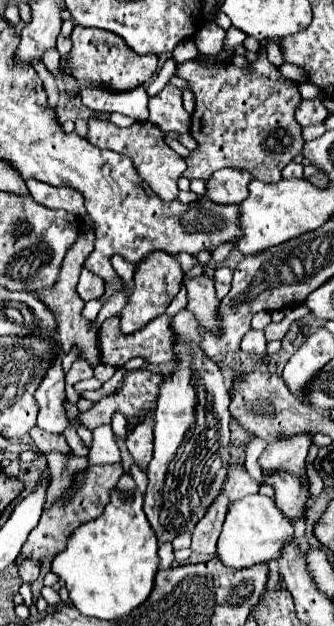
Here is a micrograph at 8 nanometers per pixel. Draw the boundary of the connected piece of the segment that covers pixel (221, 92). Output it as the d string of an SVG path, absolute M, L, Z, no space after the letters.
M265 47L259 49L257 59L249 61L245 69L235 67L233 63L207 63L201 57L195 57L191 61L183 61L177 65L175 75L179 79L185 79L195 95L195 111L191 115L191 135L197 141L197 149L185 157L187 169L183 177L191 179L203 179L207 181L215 171L223 167L243 169L249 171L255 179L265 183L277 183L281 181L281 171L285 165L289 165L295 155L301 153L303 147L303 135L301 125L295 121L295 109L299 105L299 87L295 81L285 79L279 69L269 63Z

